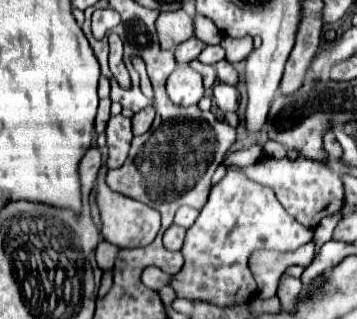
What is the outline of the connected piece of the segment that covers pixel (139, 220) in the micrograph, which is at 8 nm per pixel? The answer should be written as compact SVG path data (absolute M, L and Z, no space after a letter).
M101 167L99 189L97 189L97 203L103 219L103 237L121 249L135 249L135 247L149 245L159 231L159 213L149 205L143 205L141 201L135 201L131 197L111 191L105 185L105 173L107 173L107 167Z

